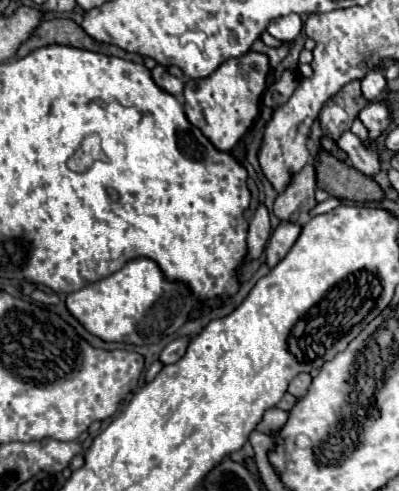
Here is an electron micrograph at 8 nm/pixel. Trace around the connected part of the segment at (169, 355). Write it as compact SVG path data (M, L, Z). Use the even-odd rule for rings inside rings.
M177 338L177 340L169 342L169 344L163 348L163 352L161 352L161 356L159 356L159 362L161 362L163 366L175 364L175 362L185 354L187 344L189 344L189 338Z

